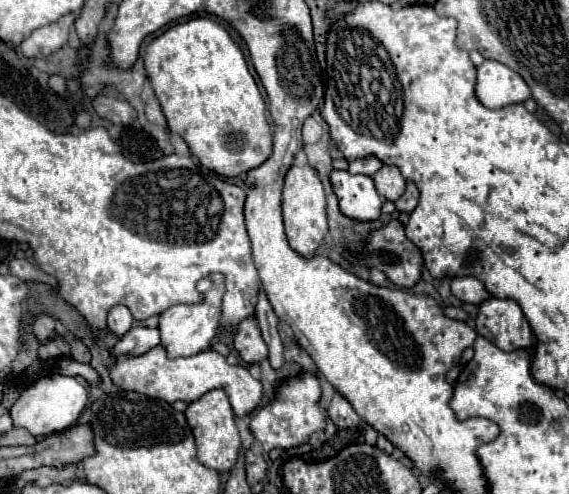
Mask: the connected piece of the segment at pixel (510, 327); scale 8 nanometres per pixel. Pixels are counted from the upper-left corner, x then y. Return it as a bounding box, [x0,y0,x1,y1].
[477,298,533,350]

